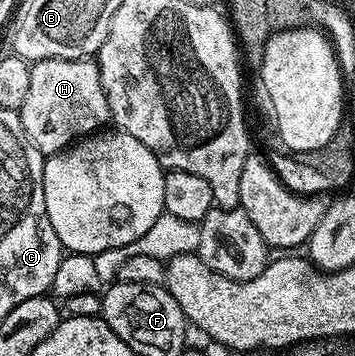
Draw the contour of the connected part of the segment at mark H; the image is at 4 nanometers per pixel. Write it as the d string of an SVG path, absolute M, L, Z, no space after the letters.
M53 58L33 63L28 76L28 92L20 113L28 140L32 140L43 156L58 154L66 147L73 146L78 139L101 131L111 117L97 61L90 58Z

